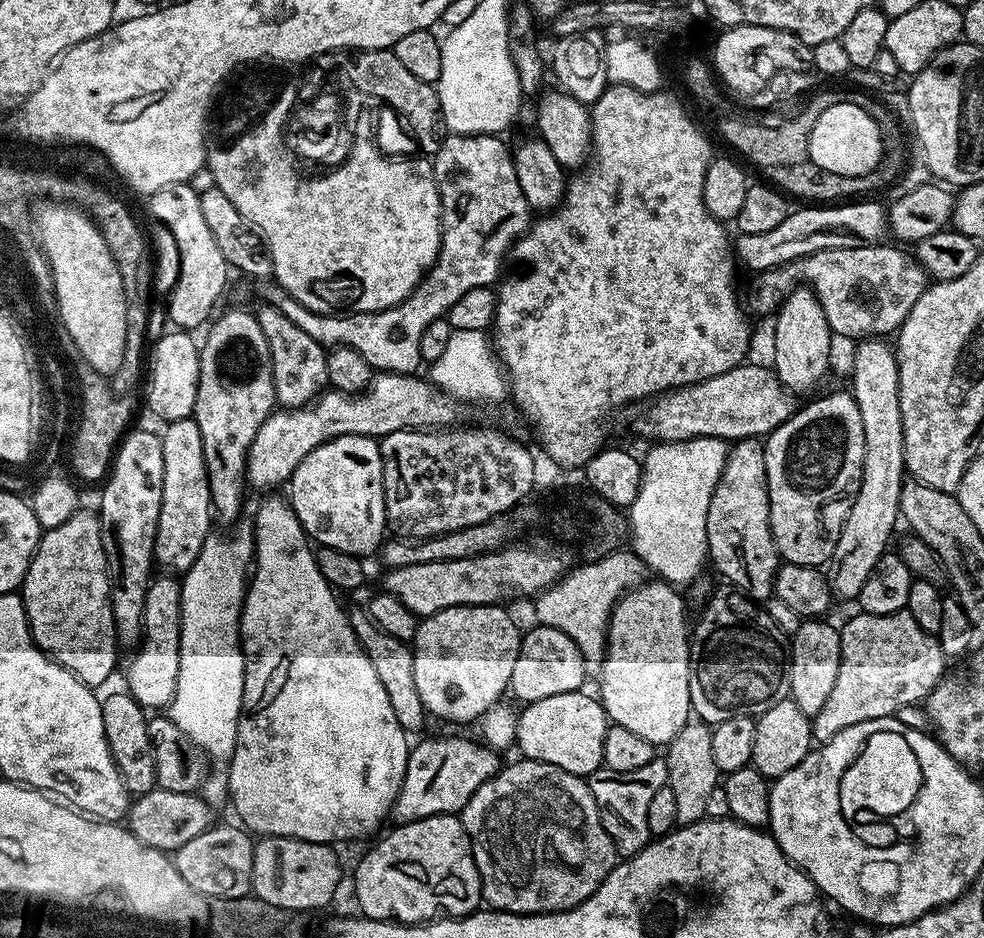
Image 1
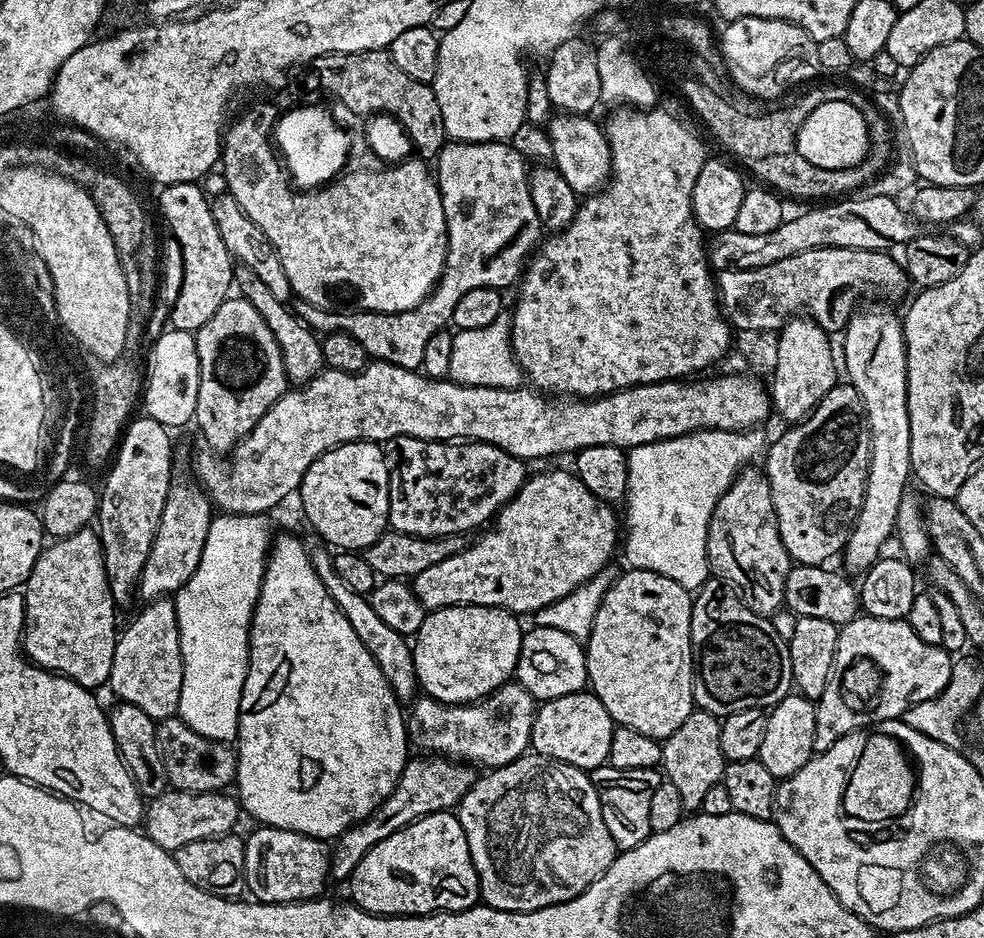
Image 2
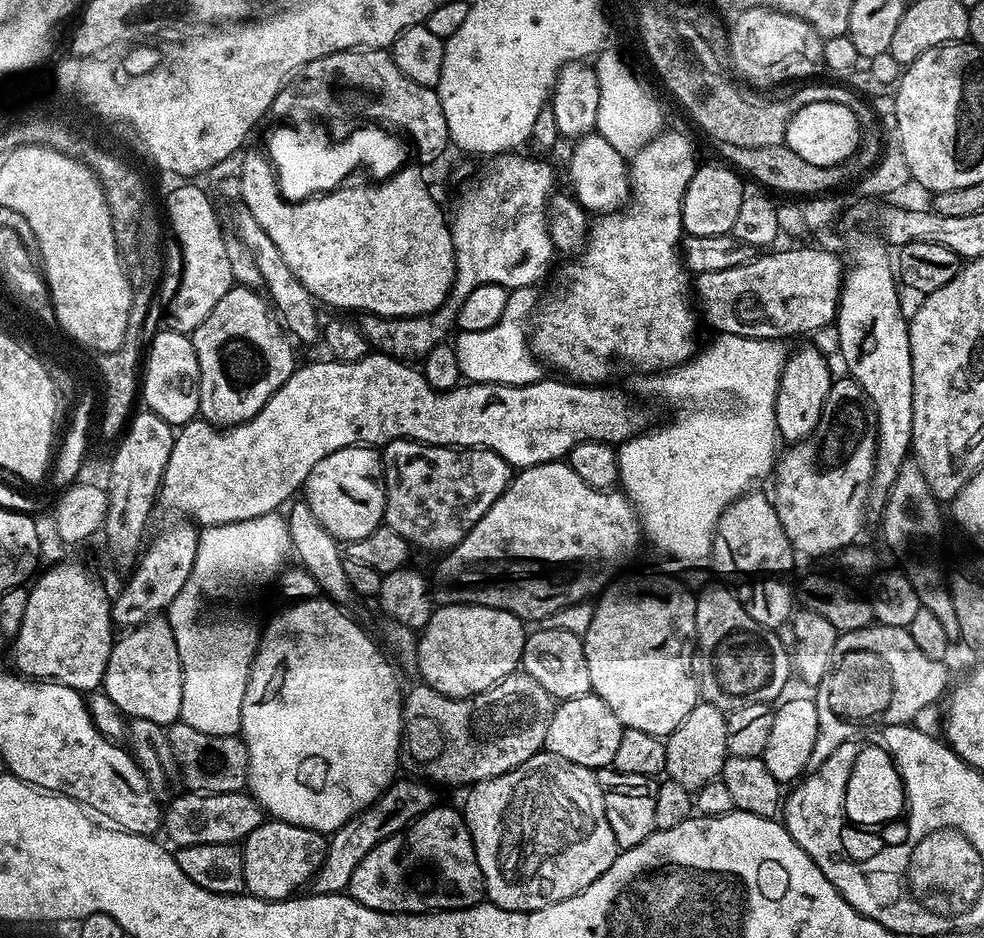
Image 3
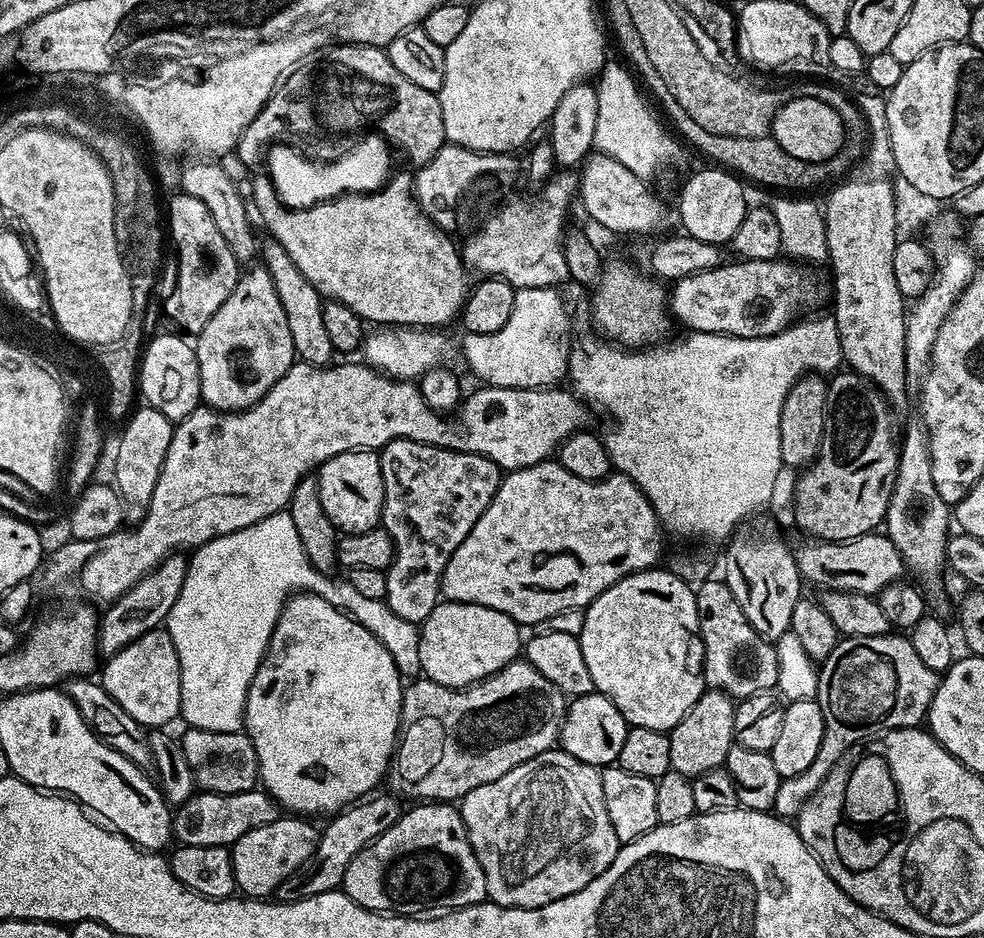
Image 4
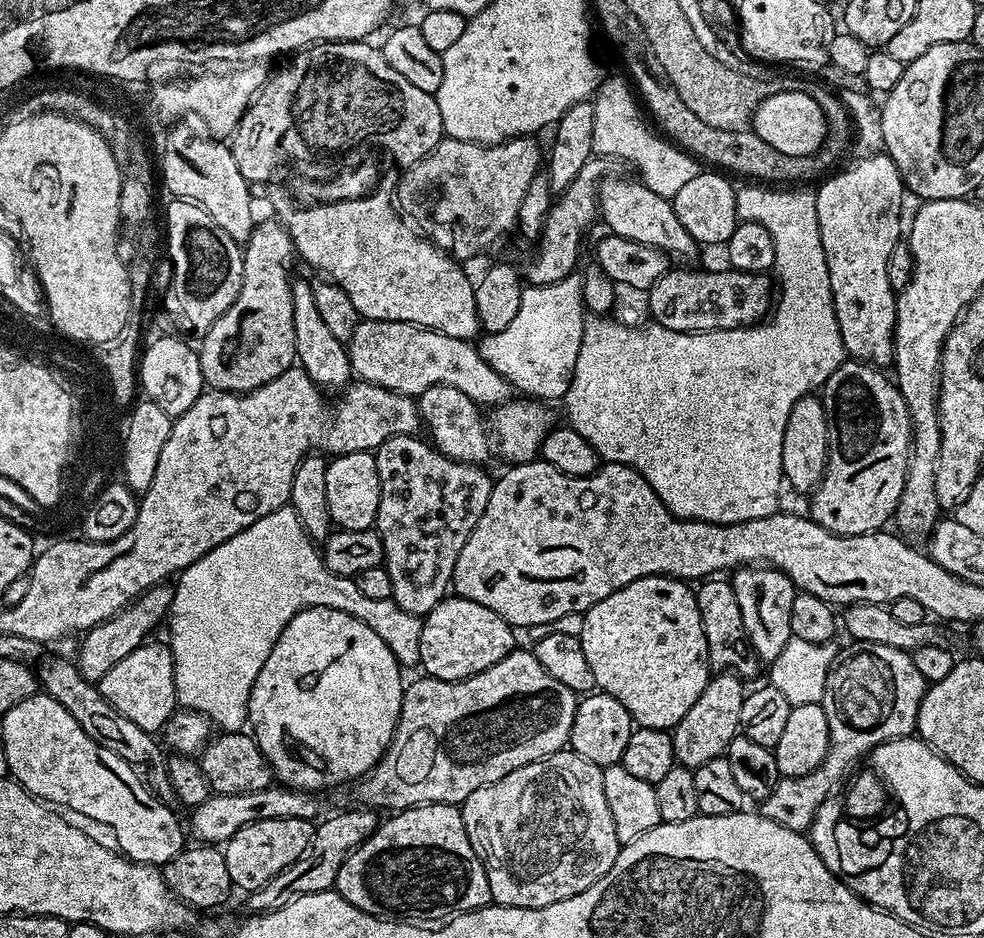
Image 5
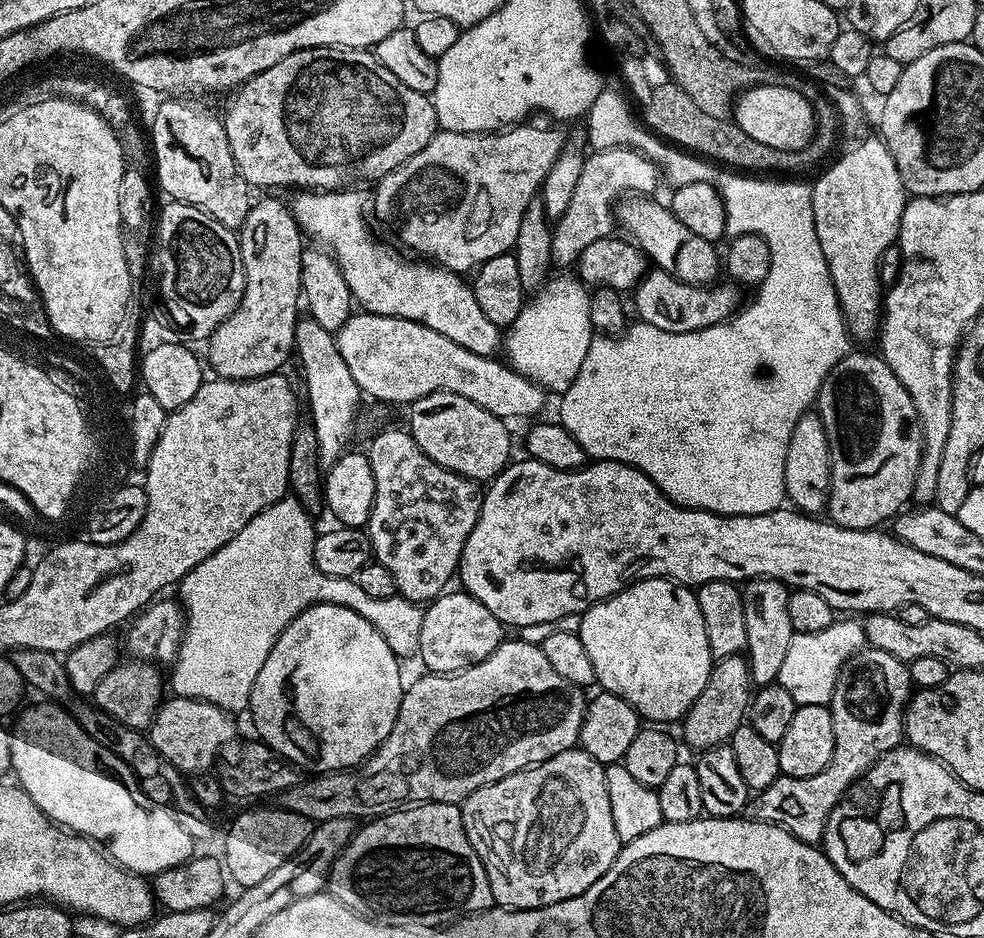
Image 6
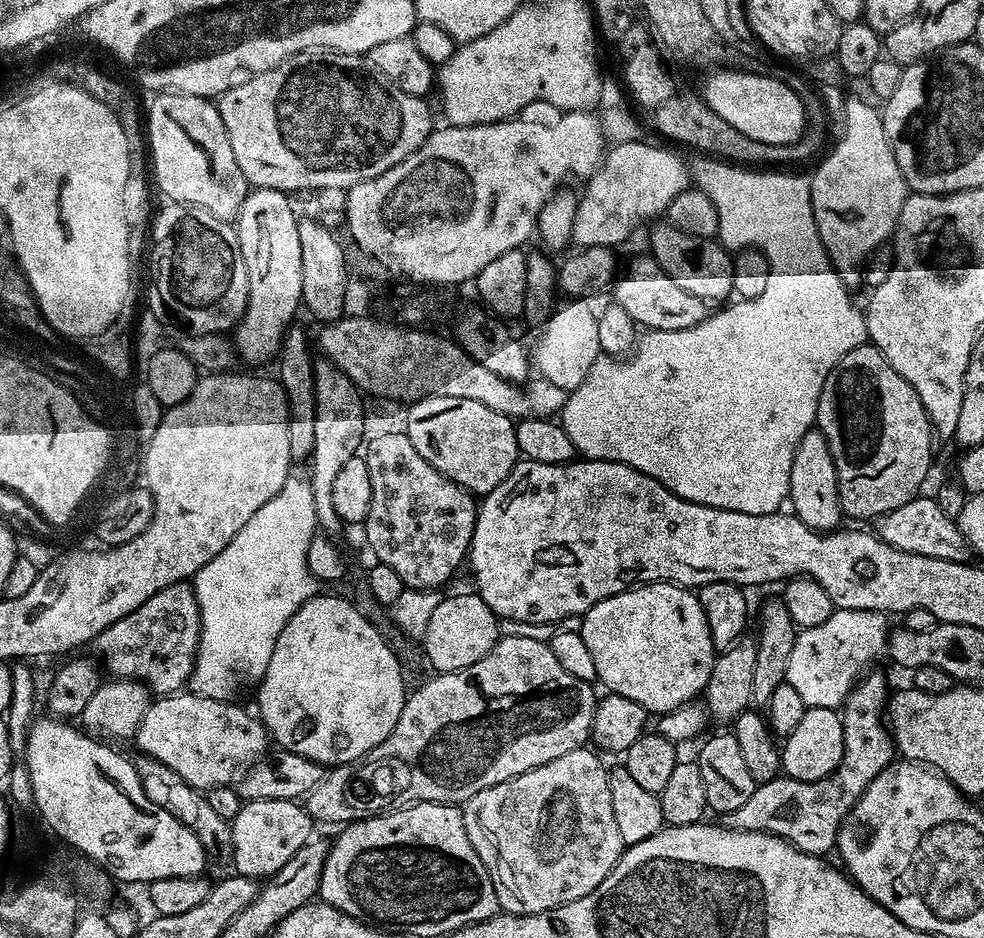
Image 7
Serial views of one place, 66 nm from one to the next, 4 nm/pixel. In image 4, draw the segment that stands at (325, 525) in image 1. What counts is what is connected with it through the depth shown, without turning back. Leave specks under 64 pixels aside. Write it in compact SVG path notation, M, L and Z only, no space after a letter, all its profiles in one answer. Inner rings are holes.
M357 450L338 454L321 464L316 476L322 510L341 533L365 532L381 523L384 511L384 487L380 454L376 450Z

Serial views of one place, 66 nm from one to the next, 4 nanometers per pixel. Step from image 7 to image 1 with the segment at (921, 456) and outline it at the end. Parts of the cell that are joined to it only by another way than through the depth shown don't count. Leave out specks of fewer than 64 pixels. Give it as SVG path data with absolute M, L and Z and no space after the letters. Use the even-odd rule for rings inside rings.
M851 391L832 392L829 396L820 396L812 400L804 409L793 411L792 416L782 422L764 440L764 457L766 458L766 482L770 494L770 530L776 543L776 551L790 564L805 564L811 568L827 565L834 554L834 546L838 546L838 538L842 534L842 526L846 526L846 518L856 501L856 495L862 482L862 470L864 469L864 455L866 454L866 434L862 434L862 414L858 410L858 402L852 396Z

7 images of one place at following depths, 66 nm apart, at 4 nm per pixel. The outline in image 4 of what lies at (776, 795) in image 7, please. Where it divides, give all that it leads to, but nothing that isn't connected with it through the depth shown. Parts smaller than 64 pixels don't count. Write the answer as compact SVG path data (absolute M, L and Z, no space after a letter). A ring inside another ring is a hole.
M904 634L837 639L834 650L819 665L815 699L820 702L824 733L818 758L802 774L783 777L778 786L775 815L794 818L802 806L822 786L830 770L844 759L849 748L857 747L867 736L883 734L889 728L915 728L925 719L936 693L938 674L918 658L911 639Z

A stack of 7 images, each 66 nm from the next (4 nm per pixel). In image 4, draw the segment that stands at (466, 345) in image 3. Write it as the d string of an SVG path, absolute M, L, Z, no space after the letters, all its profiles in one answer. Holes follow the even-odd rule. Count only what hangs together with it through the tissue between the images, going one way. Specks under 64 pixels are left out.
M555 287L550 288L517 288L514 294L514 311L506 321L506 326L494 334L474 334L473 332L464 332L464 360L468 363L468 368L485 385L493 388L550 388L561 383L568 374L568 350L570 347L570 332L568 336L568 308L564 305L564 300L559 296Z

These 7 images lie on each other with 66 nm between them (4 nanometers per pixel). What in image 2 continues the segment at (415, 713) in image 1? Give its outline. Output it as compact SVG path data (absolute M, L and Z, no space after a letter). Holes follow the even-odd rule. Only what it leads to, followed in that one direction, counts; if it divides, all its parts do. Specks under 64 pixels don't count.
M313 547L308 554L310 562L314 566L314 574L318 574L322 586L326 586L330 598L334 598L337 610L346 618L346 622L350 622L354 634L358 634L362 646L366 646L366 650L370 650L370 658L374 658L374 662L378 662L378 670L382 670L396 699L400 701L401 705L411 705L418 696L418 681L409 637L398 634L398 630L394 630L391 626L386 626L386 622L382 622L382 618L378 618L378 614L374 614L367 596L354 594L354 590L350 590L346 586L346 582L342 582L342 578L338 578L338 570L334 570L332 561L333 553L327 547L319 547L316 549Z

